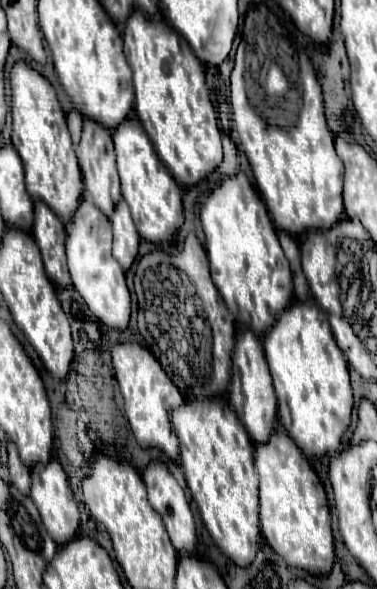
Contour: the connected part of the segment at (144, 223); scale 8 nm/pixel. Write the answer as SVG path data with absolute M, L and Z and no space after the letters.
M128 118L122 122L114 132L114 146L116 146L116 162L122 182L122 196L130 206L134 224L144 240L150 242L166 242L172 240L182 224L182 188L162 162L158 162L158 154L154 154L154 146L146 138L142 124L138 118Z

